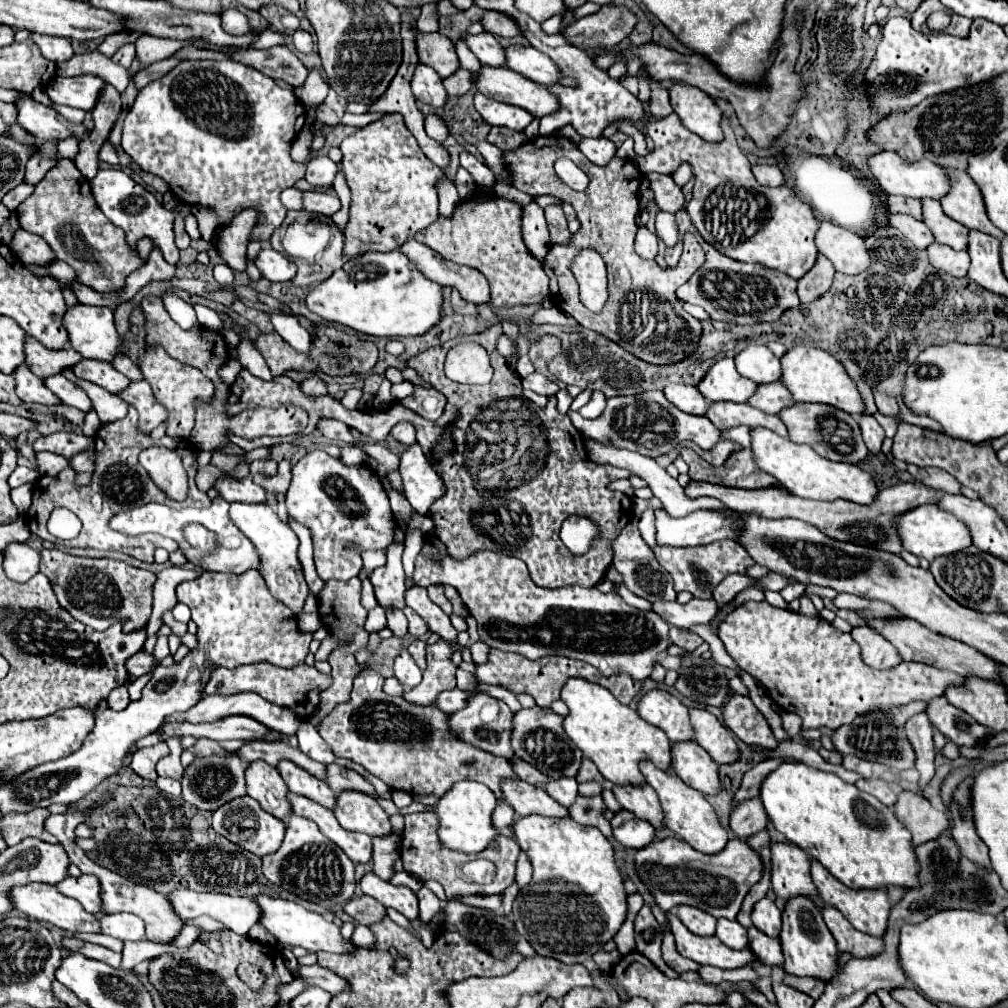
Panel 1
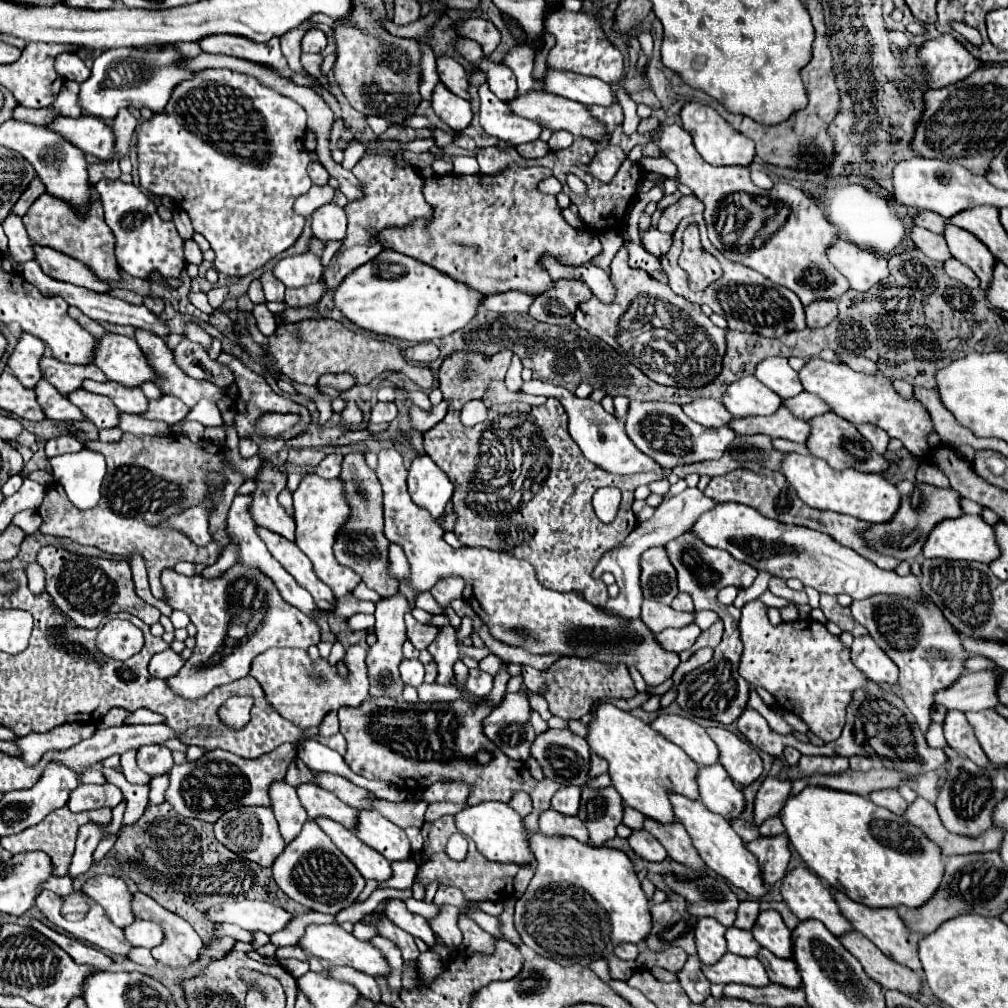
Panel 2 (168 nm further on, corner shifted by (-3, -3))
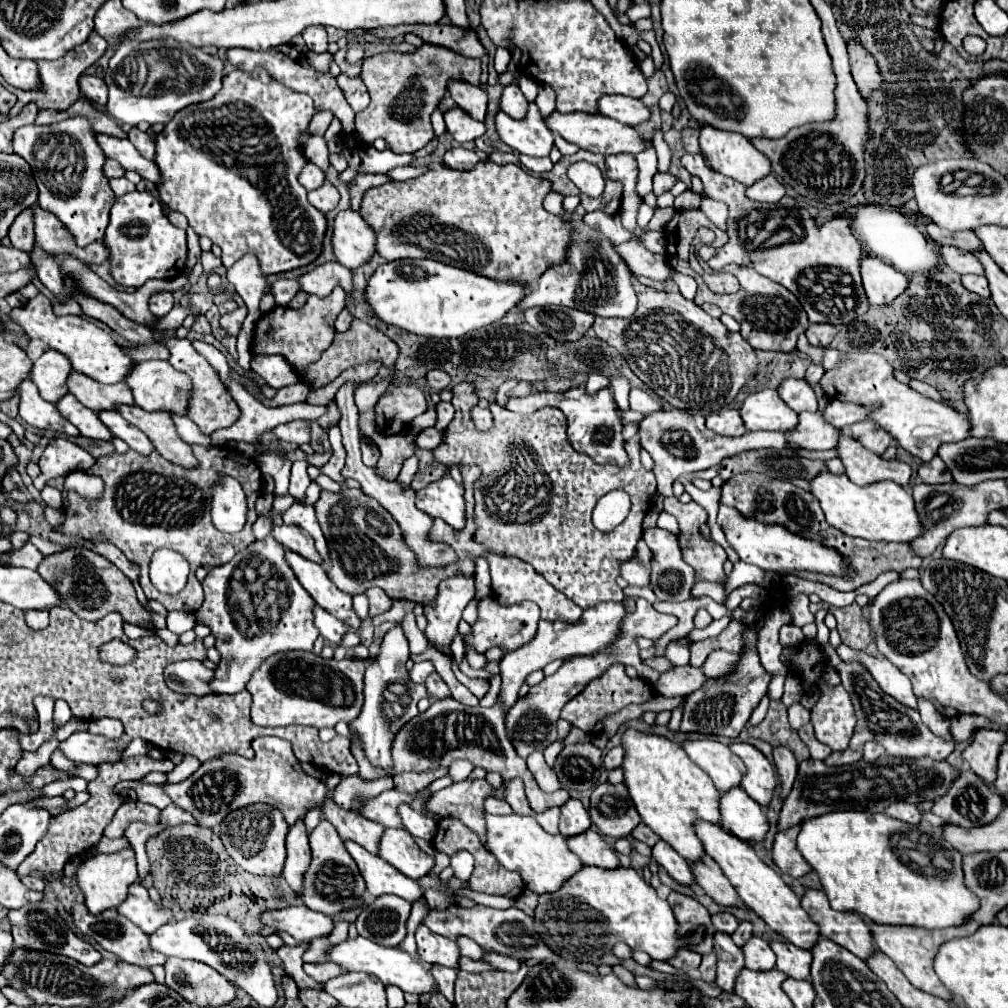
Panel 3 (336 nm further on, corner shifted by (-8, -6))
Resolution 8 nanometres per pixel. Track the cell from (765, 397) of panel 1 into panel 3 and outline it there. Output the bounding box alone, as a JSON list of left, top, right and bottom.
[820,399,866,429]

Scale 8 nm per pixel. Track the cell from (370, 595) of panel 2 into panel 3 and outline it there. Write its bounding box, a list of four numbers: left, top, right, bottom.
[366,587,392,615]

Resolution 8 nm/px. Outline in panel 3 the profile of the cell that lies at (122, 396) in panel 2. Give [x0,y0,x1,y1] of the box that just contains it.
[116,405,196,467]

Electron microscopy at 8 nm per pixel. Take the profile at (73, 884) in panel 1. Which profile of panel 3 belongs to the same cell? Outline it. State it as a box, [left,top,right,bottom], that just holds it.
[116,881,172,935]

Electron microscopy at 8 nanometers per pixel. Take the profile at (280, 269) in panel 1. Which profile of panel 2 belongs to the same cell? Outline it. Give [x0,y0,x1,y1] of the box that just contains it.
[273,252,323,288]

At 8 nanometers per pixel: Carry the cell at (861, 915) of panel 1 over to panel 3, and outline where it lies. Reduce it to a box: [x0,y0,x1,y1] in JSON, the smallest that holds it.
[870,923,964,999]

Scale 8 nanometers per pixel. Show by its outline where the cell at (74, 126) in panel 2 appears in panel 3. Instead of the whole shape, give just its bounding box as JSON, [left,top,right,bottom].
[96,133,160,183]

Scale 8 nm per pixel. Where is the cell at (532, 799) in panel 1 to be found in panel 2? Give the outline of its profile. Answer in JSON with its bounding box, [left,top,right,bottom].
[539,808,591,844]

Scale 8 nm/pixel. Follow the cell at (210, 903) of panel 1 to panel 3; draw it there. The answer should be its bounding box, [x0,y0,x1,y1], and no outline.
[260,905,332,943]

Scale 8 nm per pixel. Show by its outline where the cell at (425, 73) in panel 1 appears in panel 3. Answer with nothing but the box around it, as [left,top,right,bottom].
[444,107,486,143]

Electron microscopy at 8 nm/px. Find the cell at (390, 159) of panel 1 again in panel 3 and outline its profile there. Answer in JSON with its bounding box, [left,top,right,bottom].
[252,287,346,375]

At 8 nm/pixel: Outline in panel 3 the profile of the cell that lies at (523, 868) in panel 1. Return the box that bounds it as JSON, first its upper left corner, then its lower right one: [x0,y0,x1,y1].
[536,807,560,834]

